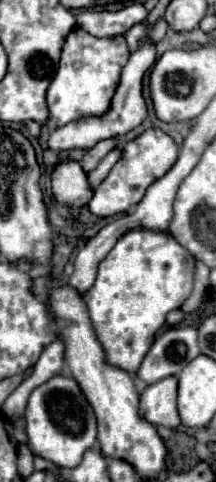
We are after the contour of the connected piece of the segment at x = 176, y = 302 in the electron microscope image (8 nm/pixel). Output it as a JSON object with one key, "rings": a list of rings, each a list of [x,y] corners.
{"rings":[[[132,229],[118,239],[114,249],[98,265],[98,277],[84,295],[94,331],[106,351],[106,363],[136,377],[148,347],[154,343],[166,315],[180,309],[192,291],[196,259],[180,243],[162,231]]]}

